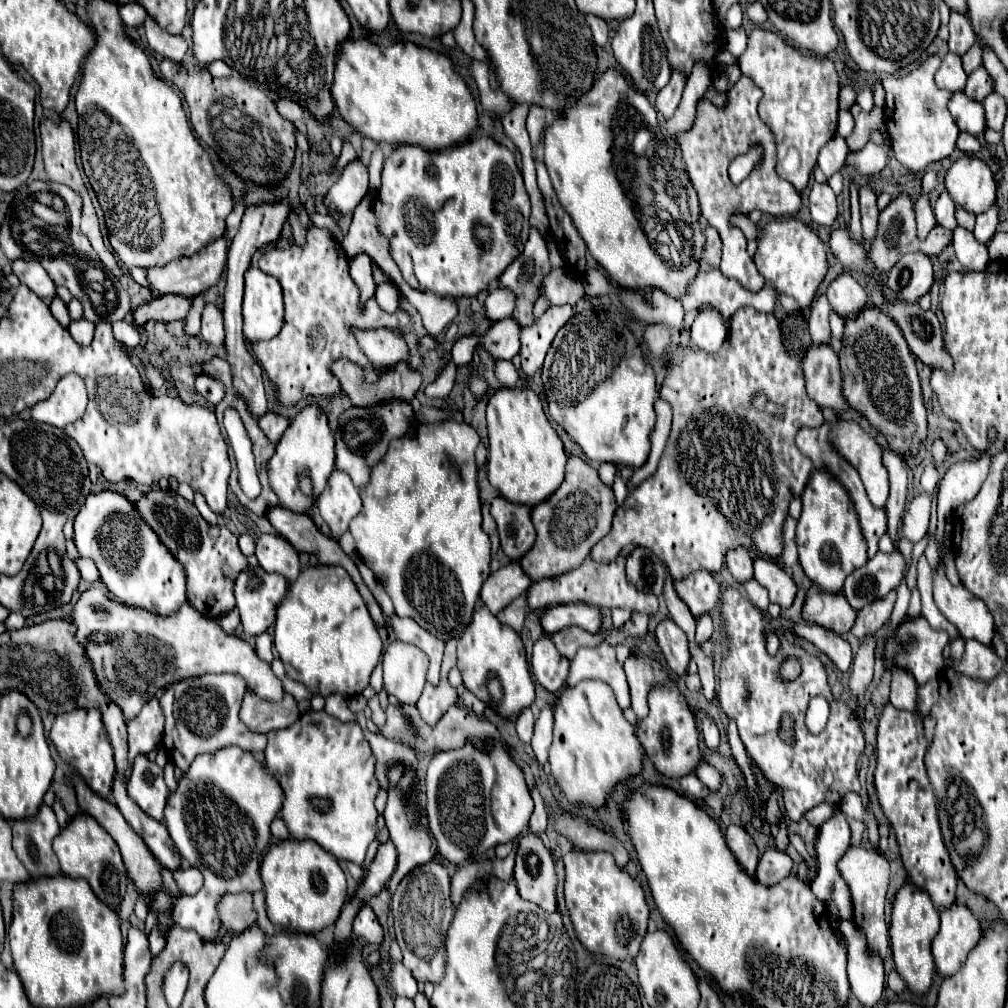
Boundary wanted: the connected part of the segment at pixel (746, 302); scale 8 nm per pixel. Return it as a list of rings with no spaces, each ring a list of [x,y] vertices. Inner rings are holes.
[[[714,268],[708,272],[698,272],[694,282],[696,286],[688,286],[688,290],[680,298],[686,312],[692,312],[704,304],[712,304],[726,318],[732,318],[732,314],[736,314],[736,310],[740,308],[750,306],[758,312],[772,312],[776,304],[776,296],[768,286],[754,294]]]

